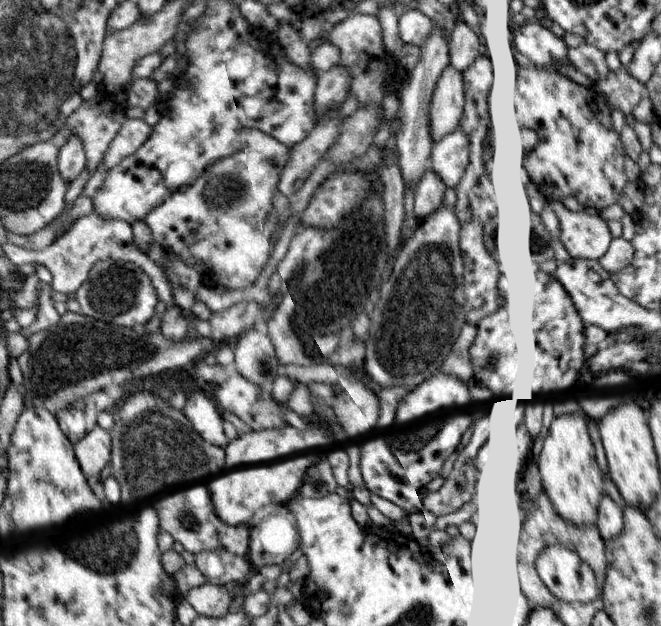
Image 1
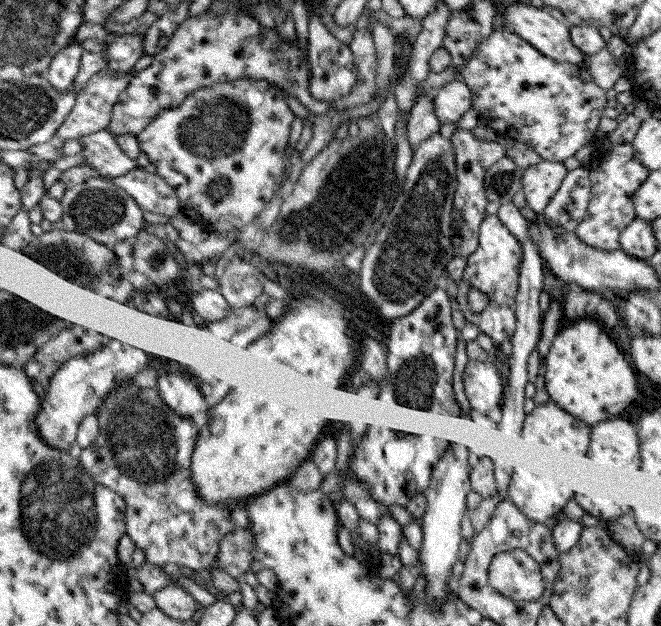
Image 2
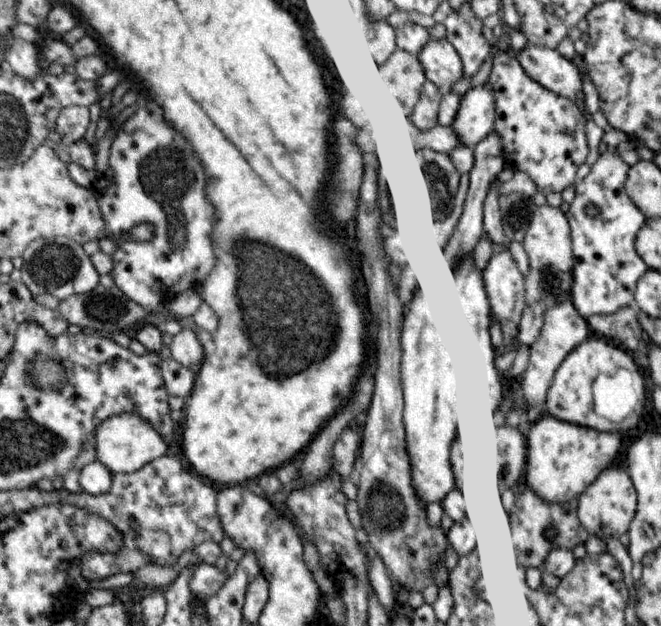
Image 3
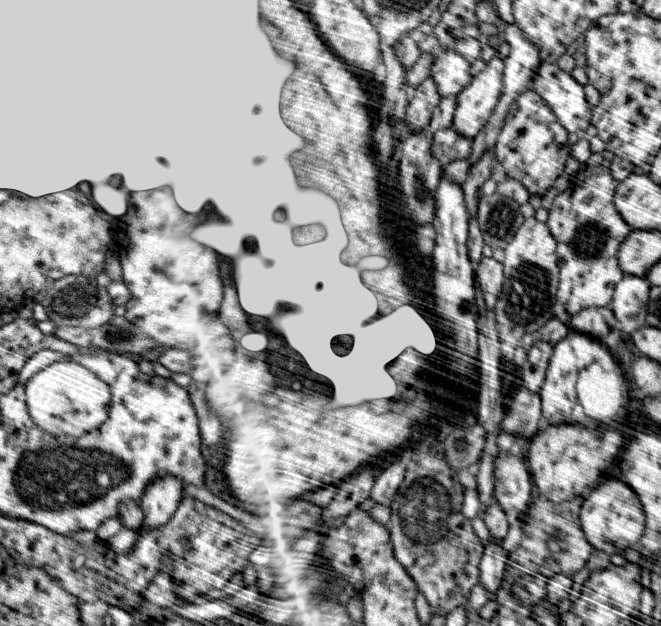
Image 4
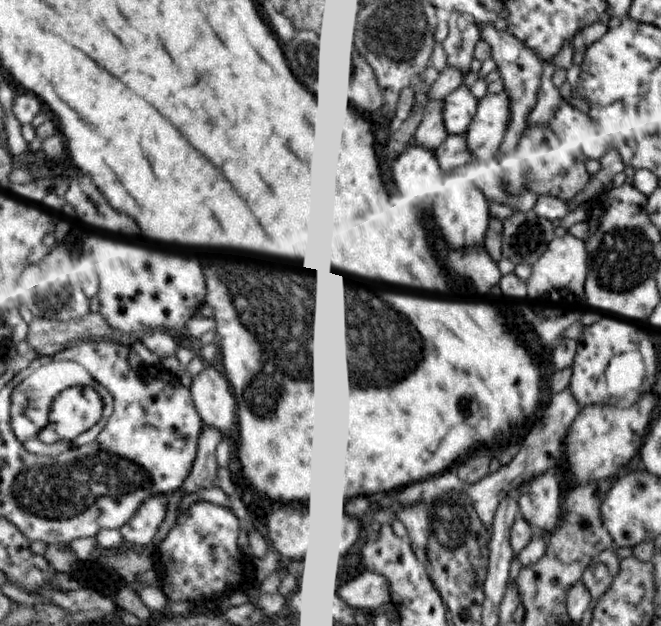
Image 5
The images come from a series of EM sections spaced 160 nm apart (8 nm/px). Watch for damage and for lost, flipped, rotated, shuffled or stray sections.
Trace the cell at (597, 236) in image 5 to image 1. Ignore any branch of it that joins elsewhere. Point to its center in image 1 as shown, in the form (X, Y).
(658, 239)

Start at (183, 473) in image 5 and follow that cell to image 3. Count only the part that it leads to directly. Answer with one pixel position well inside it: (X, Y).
(20, 433)

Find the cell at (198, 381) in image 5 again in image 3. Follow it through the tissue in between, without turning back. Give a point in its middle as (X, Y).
(185, 350)

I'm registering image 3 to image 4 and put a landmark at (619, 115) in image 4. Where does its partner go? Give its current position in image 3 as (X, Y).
(621, 101)

